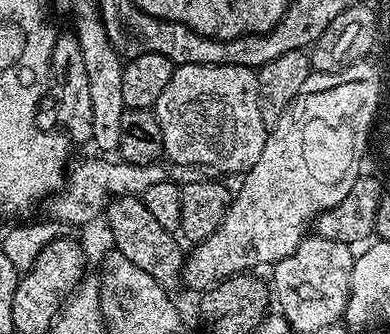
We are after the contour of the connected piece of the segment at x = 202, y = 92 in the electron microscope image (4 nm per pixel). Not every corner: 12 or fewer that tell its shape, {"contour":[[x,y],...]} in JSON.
{"contour":[[245,66],[176,67],[153,109],[173,164],[246,174],[269,129]]}

